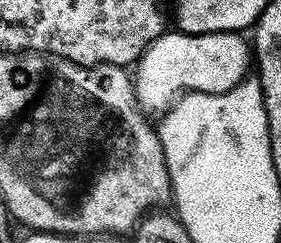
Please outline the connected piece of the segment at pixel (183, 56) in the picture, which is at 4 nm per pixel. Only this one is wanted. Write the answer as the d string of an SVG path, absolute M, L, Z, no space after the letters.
M177 29L159 36L135 64L137 106L145 113L164 113L170 110L174 100L186 93L222 95L230 91L251 71L251 43L245 37L235 31L187 35Z

